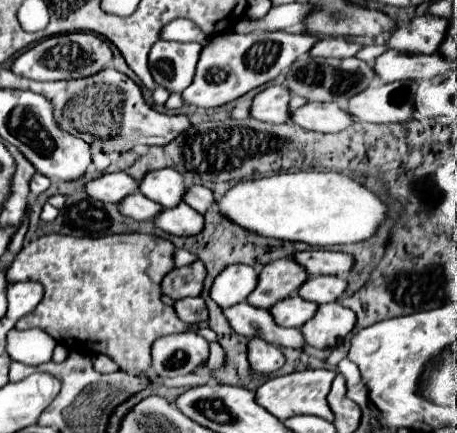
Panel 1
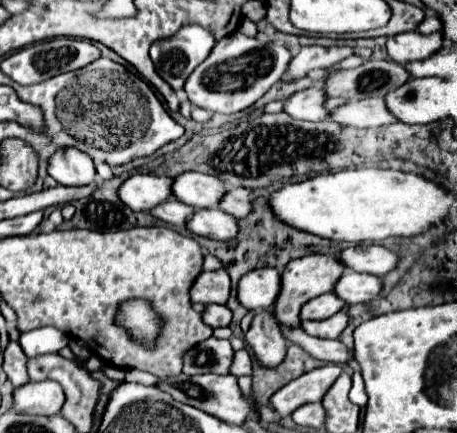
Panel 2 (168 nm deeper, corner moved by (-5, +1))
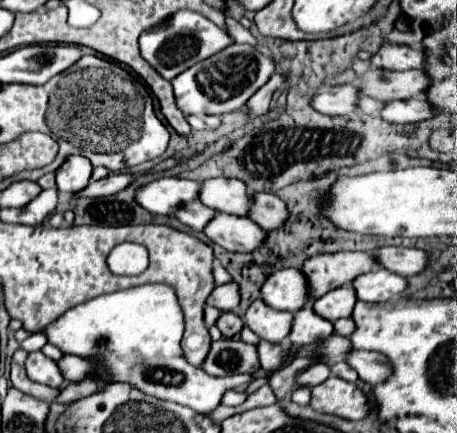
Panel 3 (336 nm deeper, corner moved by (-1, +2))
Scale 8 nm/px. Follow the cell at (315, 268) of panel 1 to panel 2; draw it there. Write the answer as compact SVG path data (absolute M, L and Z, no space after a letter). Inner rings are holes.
M363 244L363 246L349 246L341 252L341 262L357 272L385 276L397 268L399 256L393 250L387 250L379 244Z

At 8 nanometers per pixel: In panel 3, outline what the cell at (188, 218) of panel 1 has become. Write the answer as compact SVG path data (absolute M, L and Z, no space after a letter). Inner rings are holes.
M217 213L203 229L203 233L217 245L229 251L253 251L263 243L265 231L247 217Z

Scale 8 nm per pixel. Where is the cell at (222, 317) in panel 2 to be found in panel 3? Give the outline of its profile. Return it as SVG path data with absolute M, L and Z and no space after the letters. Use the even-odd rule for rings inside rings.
M223 311L221 317L217 319L217 327L219 327L219 331L221 331L225 337L233 337L233 335L237 335L237 333L243 329L243 323L241 323L241 319L239 319L237 313L233 313L233 311Z

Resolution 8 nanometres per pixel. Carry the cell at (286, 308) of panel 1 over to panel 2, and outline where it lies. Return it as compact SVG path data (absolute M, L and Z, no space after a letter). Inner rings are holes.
M333 292L321 294L317 298L313 298L311 302L307 302L301 310L301 320L325 320L333 314L337 314L339 310L343 310L347 304L335 296Z

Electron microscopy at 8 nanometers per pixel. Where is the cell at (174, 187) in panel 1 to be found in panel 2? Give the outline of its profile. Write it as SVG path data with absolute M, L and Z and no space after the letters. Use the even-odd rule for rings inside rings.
M185 172L175 178L173 194L181 202L195 208L217 208L219 198L225 194L225 184L223 180L209 174Z

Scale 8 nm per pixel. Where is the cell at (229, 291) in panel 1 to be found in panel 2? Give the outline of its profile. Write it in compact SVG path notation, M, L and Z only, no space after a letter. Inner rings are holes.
M259 268L245 274L239 282L239 300L249 310L271 310L279 296L279 270Z

